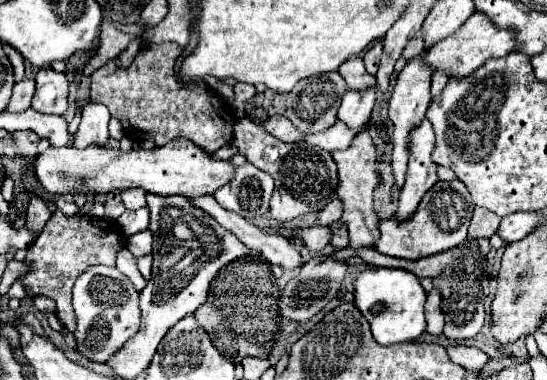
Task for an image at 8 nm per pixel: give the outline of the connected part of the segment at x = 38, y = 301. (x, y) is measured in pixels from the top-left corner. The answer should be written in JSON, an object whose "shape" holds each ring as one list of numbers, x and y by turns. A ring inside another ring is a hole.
{"shape":[[36,296,34,298,34,308,42,314,52,314,56,310,56,304,52,298,46,298,46,296]]}

